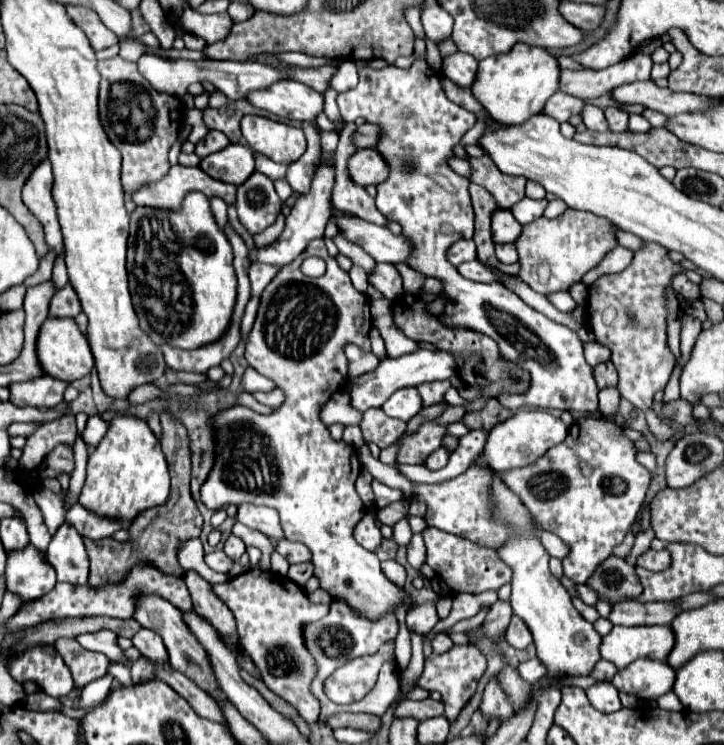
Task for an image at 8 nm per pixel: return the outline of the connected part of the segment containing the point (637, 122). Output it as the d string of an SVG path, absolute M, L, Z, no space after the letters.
M631 113L629 115L629 129L631 131L639 131L639 133L645 133L651 129L649 121L643 117L643 115L637 115L637 113Z

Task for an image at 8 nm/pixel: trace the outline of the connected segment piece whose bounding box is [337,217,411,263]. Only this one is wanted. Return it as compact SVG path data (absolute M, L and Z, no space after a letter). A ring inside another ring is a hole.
M337 217L337 227L339 231L345 233L349 241L359 243L377 263L407 263L411 259L411 241L405 239L401 233L399 235L391 233L389 227L379 227L363 219L349 219L349 217Z

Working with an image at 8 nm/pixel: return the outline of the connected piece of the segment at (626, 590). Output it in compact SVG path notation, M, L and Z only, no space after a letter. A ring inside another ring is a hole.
M611 555L589 577L587 587L593 589L601 601L615 605L619 599L637 599L643 593L635 567L625 559Z

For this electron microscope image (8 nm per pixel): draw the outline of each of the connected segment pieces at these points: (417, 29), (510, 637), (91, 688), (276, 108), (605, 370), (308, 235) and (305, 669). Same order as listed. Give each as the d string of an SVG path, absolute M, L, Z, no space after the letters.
M407 7L405 9L405 18L412 27L414 34L419 39L425 39L425 33L423 33L423 26L421 23L421 10L418 7Z
M513 615L507 629L507 643L515 649L525 649L531 641L533 637L531 637L531 631L527 631L527 625L517 615Z
M109 673L103 675L99 681L97 679L91 681L81 693L81 707L91 707L91 705L103 701L111 689L111 683L113 683L113 677Z
M291 79L273 83L267 91L253 91L247 99L259 109L297 121L315 121L325 107L323 93Z
M611 361L601 363L595 367L595 381L599 385L599 389L607 389L607 387L617 387L617 373Z
M321 159L321 165L319 165L319 171L313 179L313 189L307 193L307 195L301 195L297 199L297 203L293 205L293 211L287 215L287 223L285 223L285 229L283 233L271 243L271 245L265 245L265 247L253 247L249 251L249 261L251 263L269 263L269 265L287 265L291 263L297 255L303 253L303 249L307 247L307 243L315 237L323 237L323 231L325 231L325 225L327 225L327 219L331 217L331 191L333 191L333 181L335 181L335 169L333 169L333 163L329 161L323 161Z
M249 569L223 585L213 585L213 591L235 615L241 647L261 671L263 683L275 695L291 703L309 725L317 723L319 701L309 691L309 683L315 677L317 667L311 655L307 655L307 649L303 647L301 629L305 623L325 617L329 605L317 605L309 601L307 593L297 583L275 571Z

